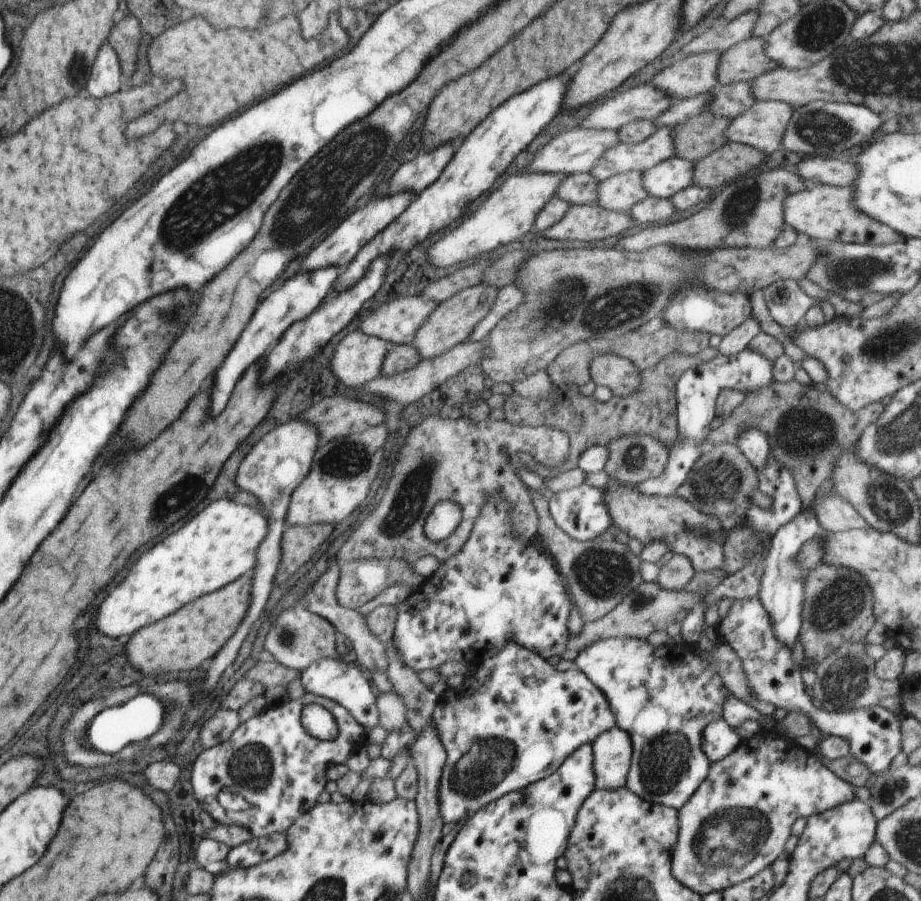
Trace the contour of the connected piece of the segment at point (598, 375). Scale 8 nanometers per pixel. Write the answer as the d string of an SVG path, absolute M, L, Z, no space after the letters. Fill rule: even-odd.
M614 354L596 356L590 362L591 380L597 386L612 390L615 397L636 394L640 386L640 372L628 358Z

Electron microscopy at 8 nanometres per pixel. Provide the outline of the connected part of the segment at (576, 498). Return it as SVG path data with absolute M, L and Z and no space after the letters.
M587 483L549 495L549 512L556 526L576 541L596 539L597 536L604 535L613 524L602 489L588 486Z

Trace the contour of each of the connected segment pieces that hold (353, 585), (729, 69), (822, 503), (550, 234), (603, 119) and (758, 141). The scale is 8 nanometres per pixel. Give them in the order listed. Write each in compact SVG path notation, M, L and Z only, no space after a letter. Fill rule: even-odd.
M372 557L371 559L360 559L341 564L339 568L338 586L336 588L336 599L338 603L345 608L358 610L372 601L382 590L394 584L406 584L413 590L420 589L423 586L425 578L420 576L413 567L404 559L396 557Z
M751 37L720 53L717 82L719 85L751 83L770 70L777 68L776 62L766 56L764 37Z
M834 491L826 494L816 501L816 520L823 532L842 532L848 530L862 530L867 523L864 518L854 510L852 504L840 499Z
M598 203L570 205L560 222L546 228L541 236L554 240L579 240L592 242L620 236L634 221L628 213L606 210Z
M650 83L620 92L601 104L592 106L589 115L580 122L582 130L614 130L634 120L656 120L675 101Z
M782 101L754 102L744 114L732 119L732 124L726 128L724 136L728 142L746 144L760 150L765 155L770 155L780 148L784 130L790 122L793 110L790 104Z

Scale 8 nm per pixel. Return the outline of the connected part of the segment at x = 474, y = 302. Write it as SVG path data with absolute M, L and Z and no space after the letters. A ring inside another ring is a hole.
M482 282L476 286L465 288L438 304L426 322L417 330L413 340L413 346L417 348L420 356L429 359L449 351L458 343L468 341L474 327L487 316L494 306L499 290L494 285L487 285Z

